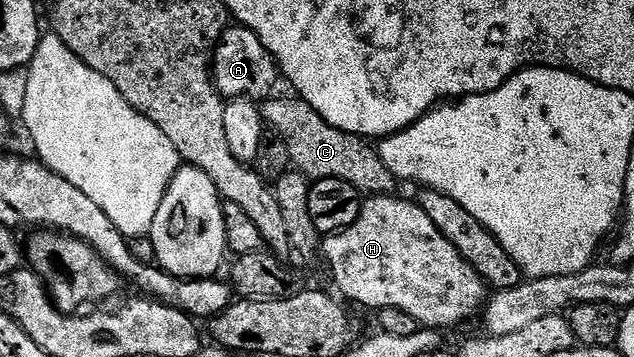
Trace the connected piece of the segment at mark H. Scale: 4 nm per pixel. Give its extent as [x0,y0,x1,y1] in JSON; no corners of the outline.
[320,194,488,330]

